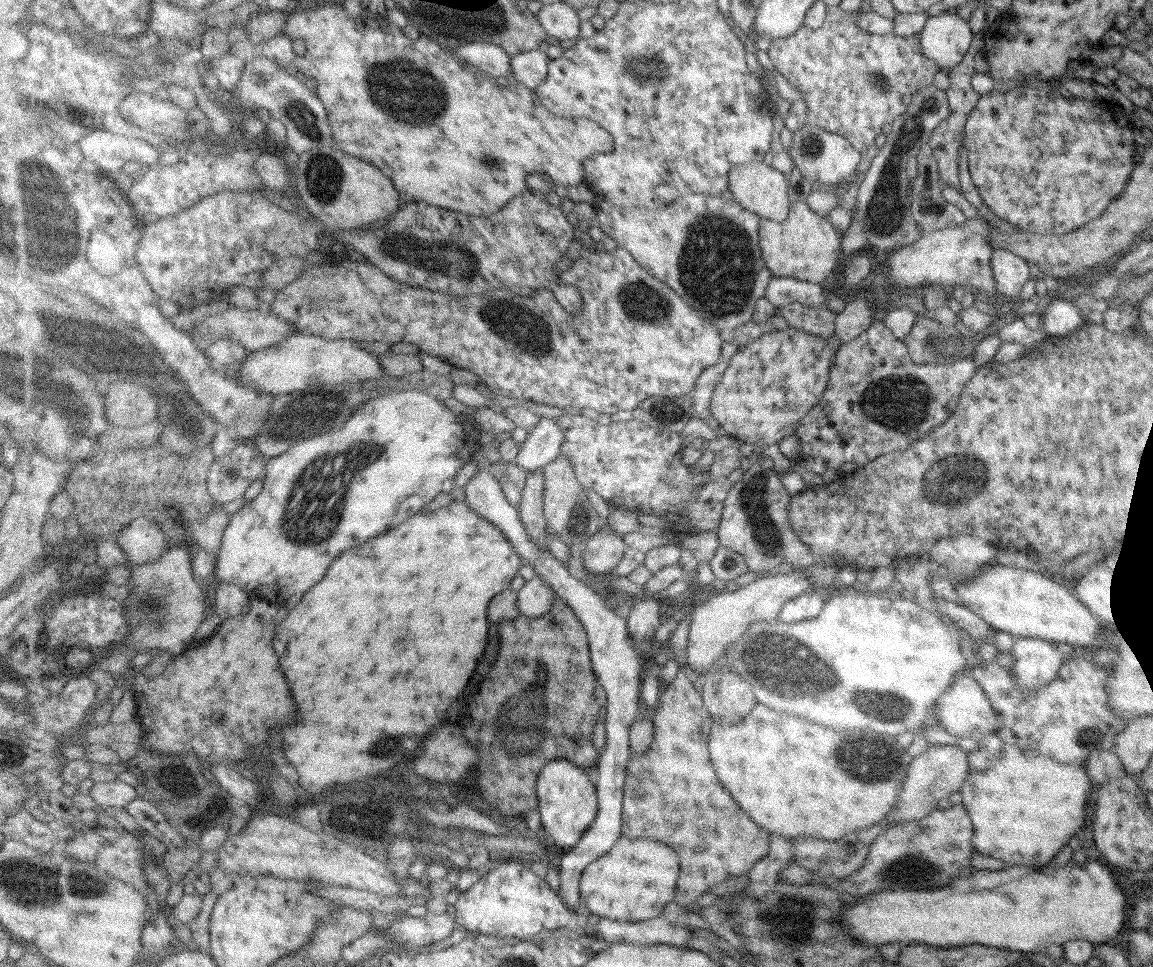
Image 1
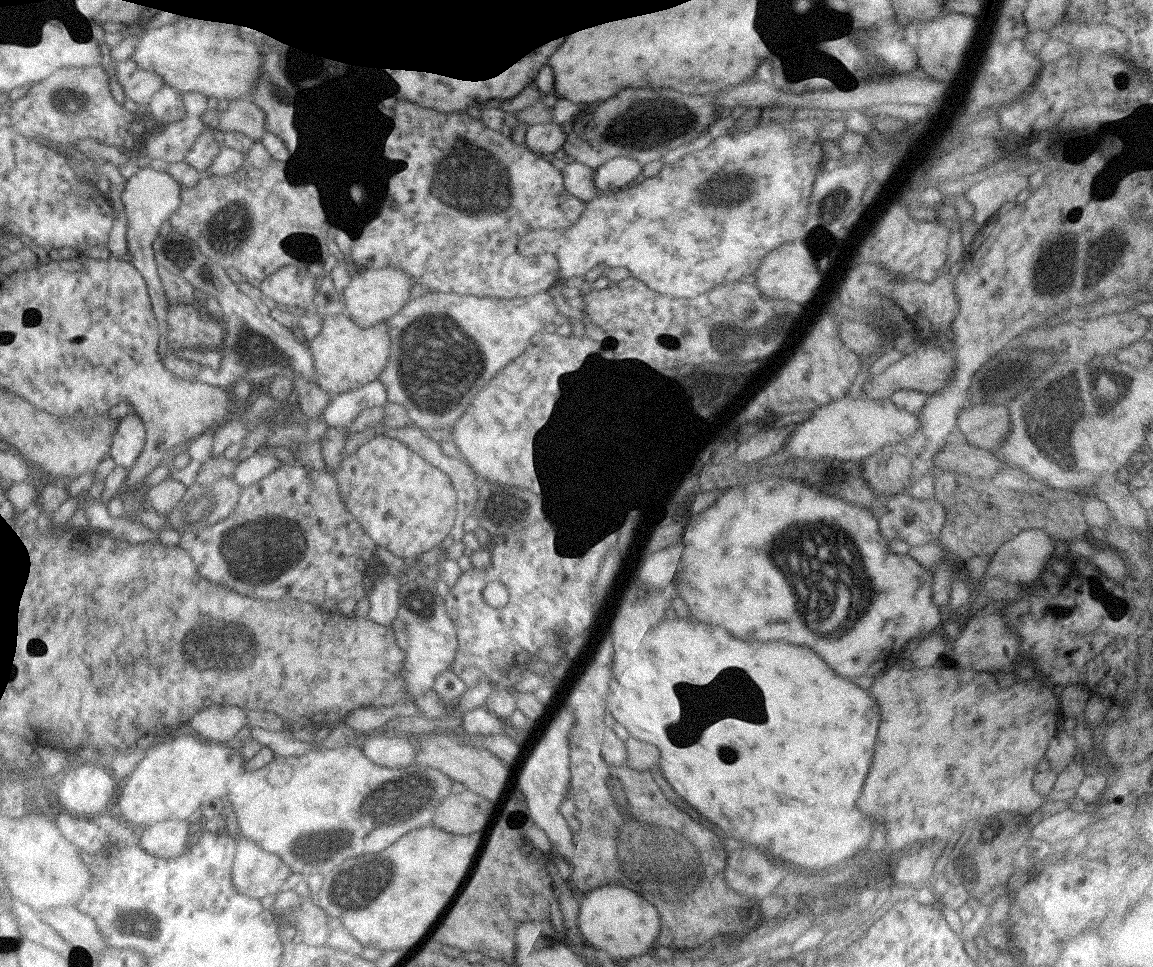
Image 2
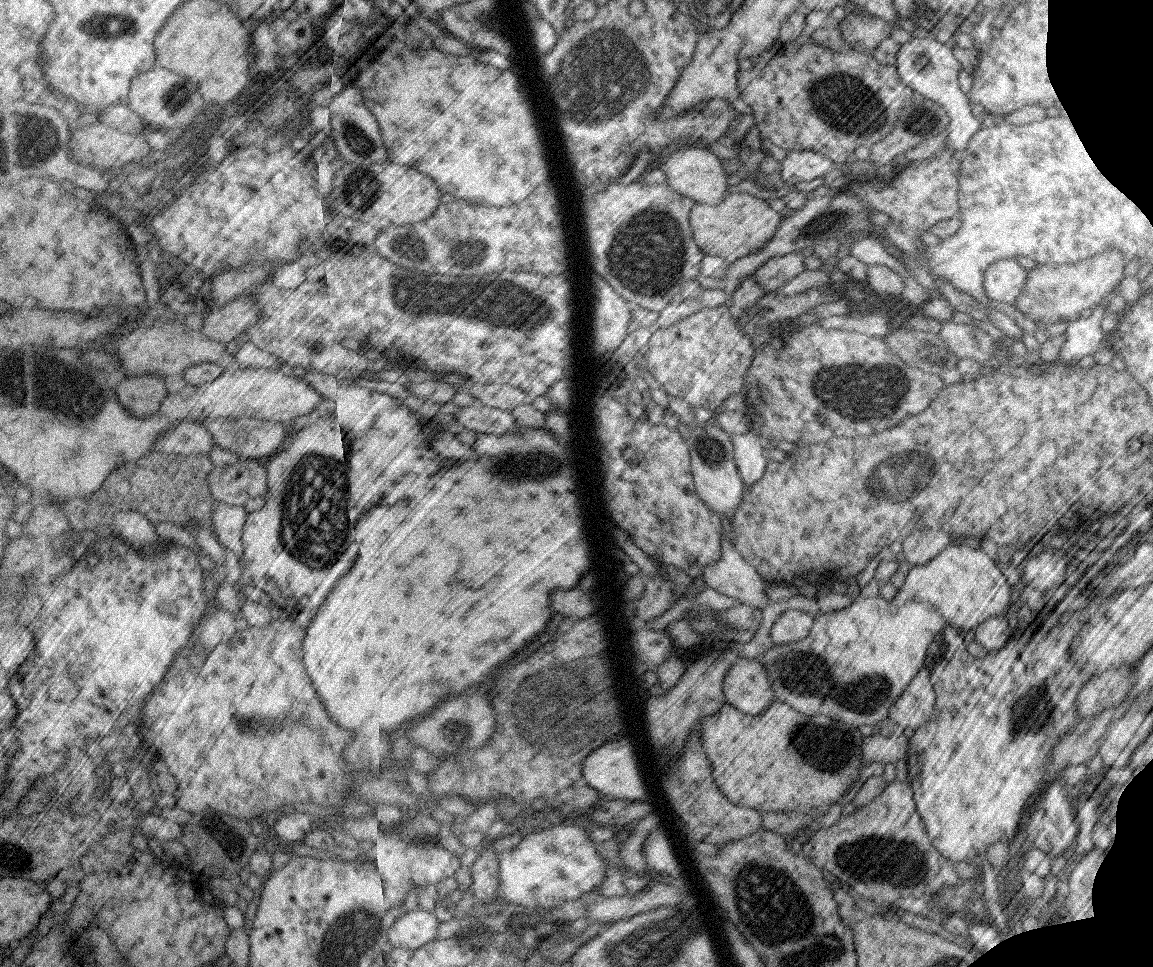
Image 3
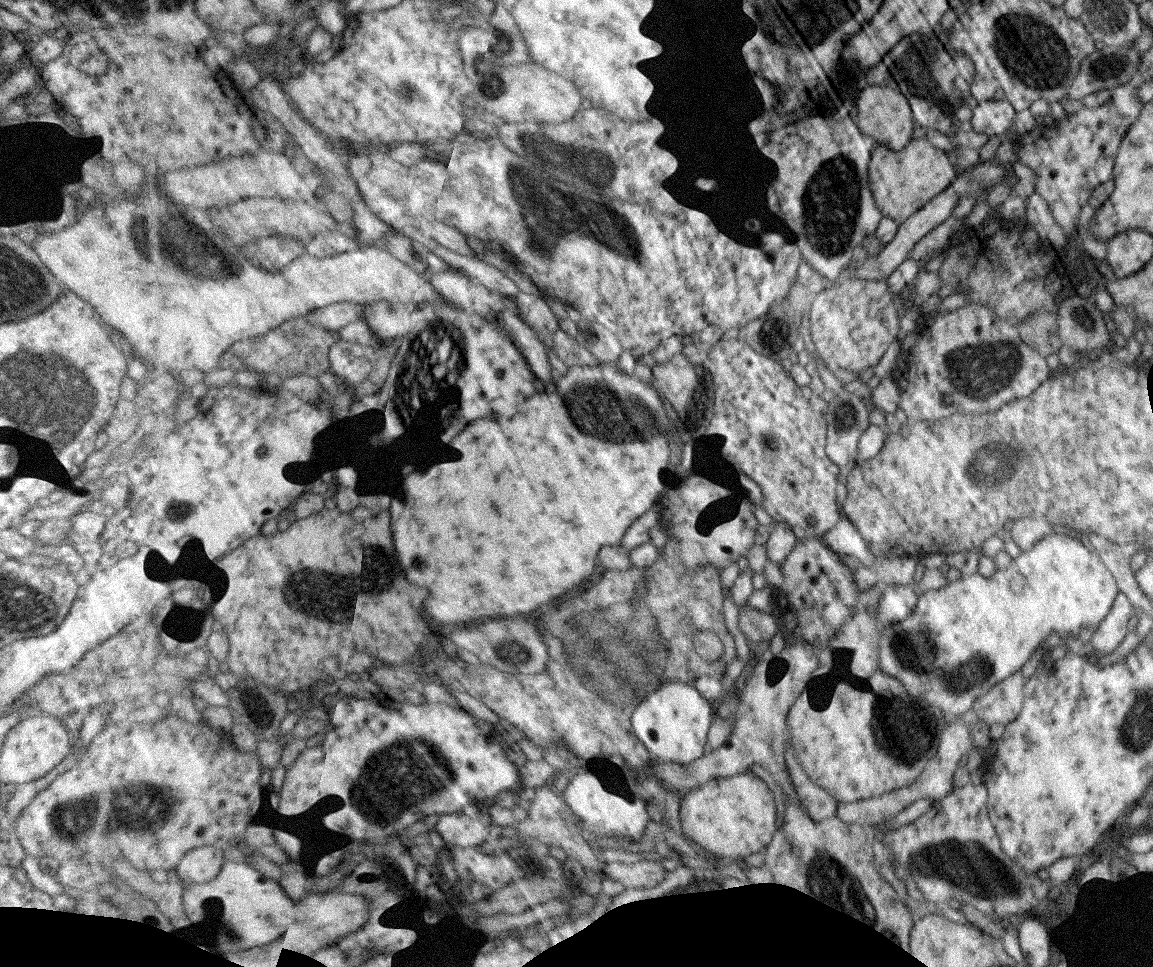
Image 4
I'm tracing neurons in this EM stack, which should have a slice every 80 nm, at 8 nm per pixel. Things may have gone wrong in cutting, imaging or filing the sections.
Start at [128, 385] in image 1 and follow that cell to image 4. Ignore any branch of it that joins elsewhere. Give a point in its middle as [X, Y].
[274, 253]

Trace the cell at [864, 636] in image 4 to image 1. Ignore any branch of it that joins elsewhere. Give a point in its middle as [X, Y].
[728, 698]

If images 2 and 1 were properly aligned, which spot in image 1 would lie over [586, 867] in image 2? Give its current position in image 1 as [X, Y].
[585, 736]

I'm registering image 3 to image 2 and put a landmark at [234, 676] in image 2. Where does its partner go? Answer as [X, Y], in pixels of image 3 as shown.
[905, 505]

